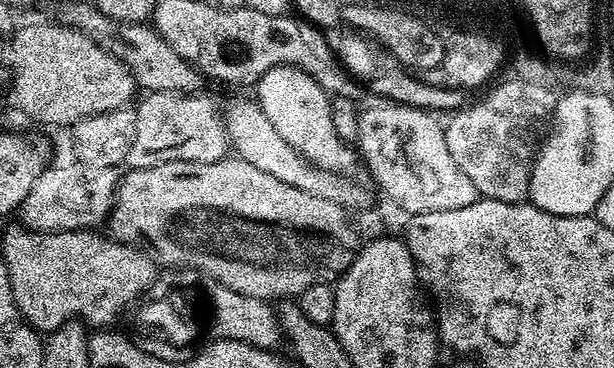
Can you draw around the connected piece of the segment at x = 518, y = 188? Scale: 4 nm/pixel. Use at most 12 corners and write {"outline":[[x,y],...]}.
{"outline":[[518,78],[444,125],[478,197],[522,203],[558,97]]}

